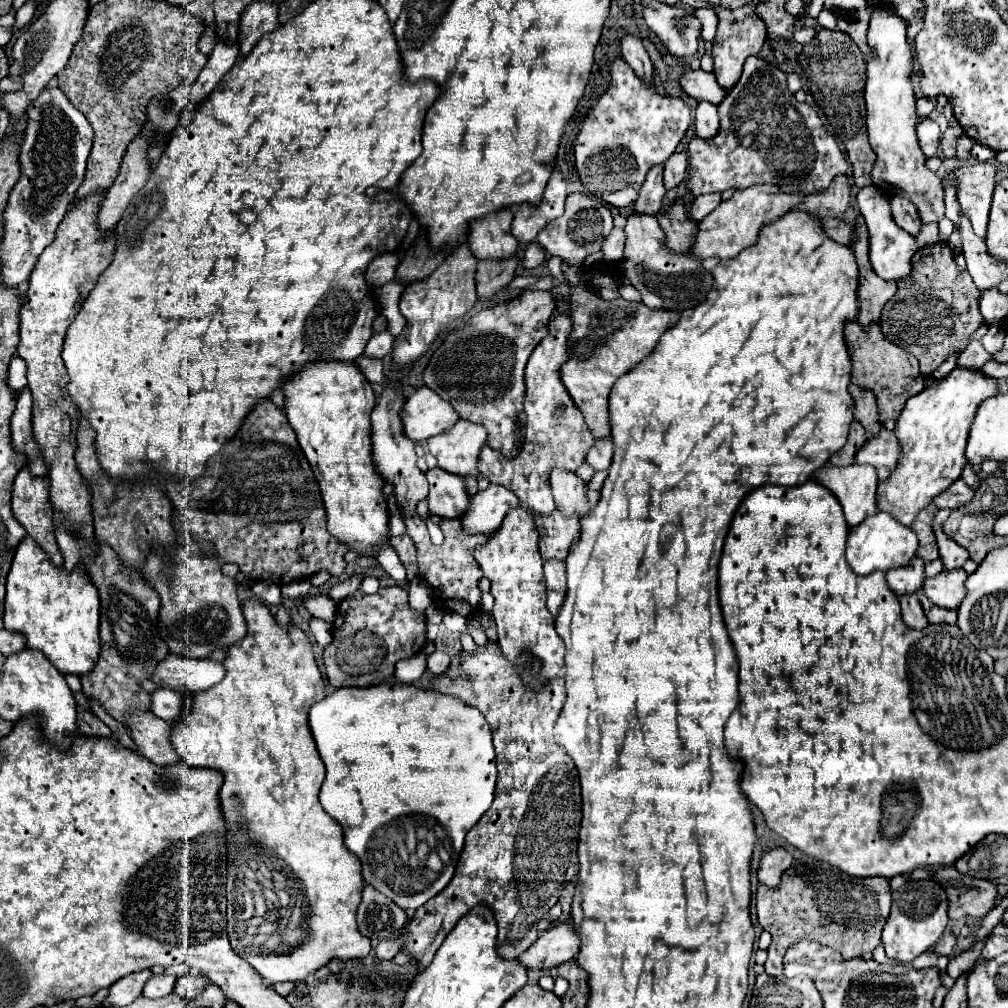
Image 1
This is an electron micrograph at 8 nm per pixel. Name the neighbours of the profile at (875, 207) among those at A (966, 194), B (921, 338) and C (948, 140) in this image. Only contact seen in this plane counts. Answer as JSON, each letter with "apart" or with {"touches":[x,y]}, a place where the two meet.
{"A":"apart","B":{"touches":[910,269]},"C":"apart"}

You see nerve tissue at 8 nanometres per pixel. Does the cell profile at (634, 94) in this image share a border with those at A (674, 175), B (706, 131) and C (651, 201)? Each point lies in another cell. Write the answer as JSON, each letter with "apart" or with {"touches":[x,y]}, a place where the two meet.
{"A":{"touches":[668,157]},"B":{"touches":[693,117]},"C":{"touches":[645,180]}}

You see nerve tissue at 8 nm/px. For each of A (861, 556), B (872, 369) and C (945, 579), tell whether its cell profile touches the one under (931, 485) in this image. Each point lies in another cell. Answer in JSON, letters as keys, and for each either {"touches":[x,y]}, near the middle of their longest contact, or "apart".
{"A":{"touches":[894,519]},"B":{"touches":[907,400]},"C":"apart"}

